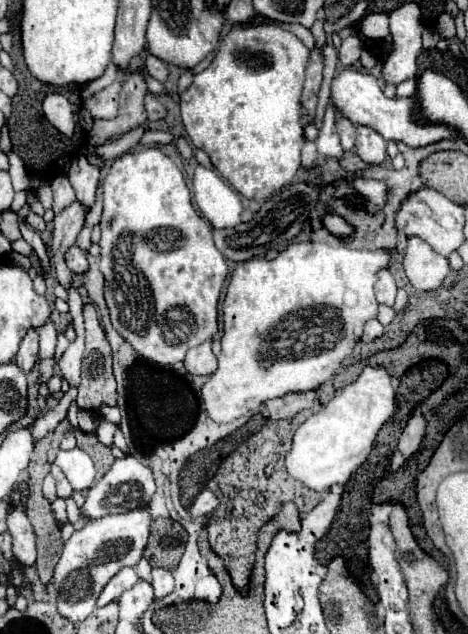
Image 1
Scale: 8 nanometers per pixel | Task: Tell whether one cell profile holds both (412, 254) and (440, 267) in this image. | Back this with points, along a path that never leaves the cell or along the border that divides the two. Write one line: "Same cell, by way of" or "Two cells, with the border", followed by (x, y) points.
Same cell, by way of (423, 270)

